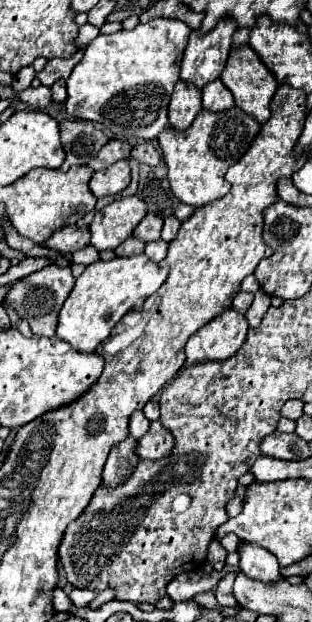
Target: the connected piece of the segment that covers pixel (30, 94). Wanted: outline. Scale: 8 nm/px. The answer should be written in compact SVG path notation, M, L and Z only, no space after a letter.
M47 86L27 88L19 94L19 100L23 100L25 104L29 104L33 108L45 108L47 104L51 104L51 90Z

